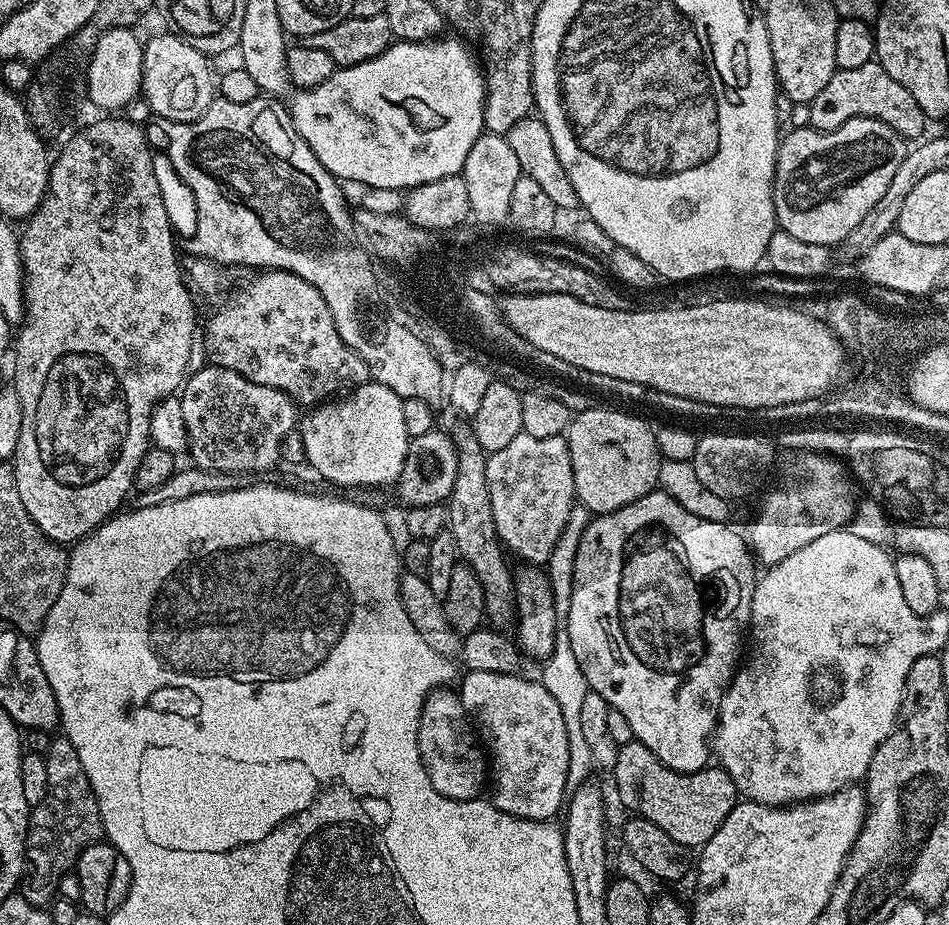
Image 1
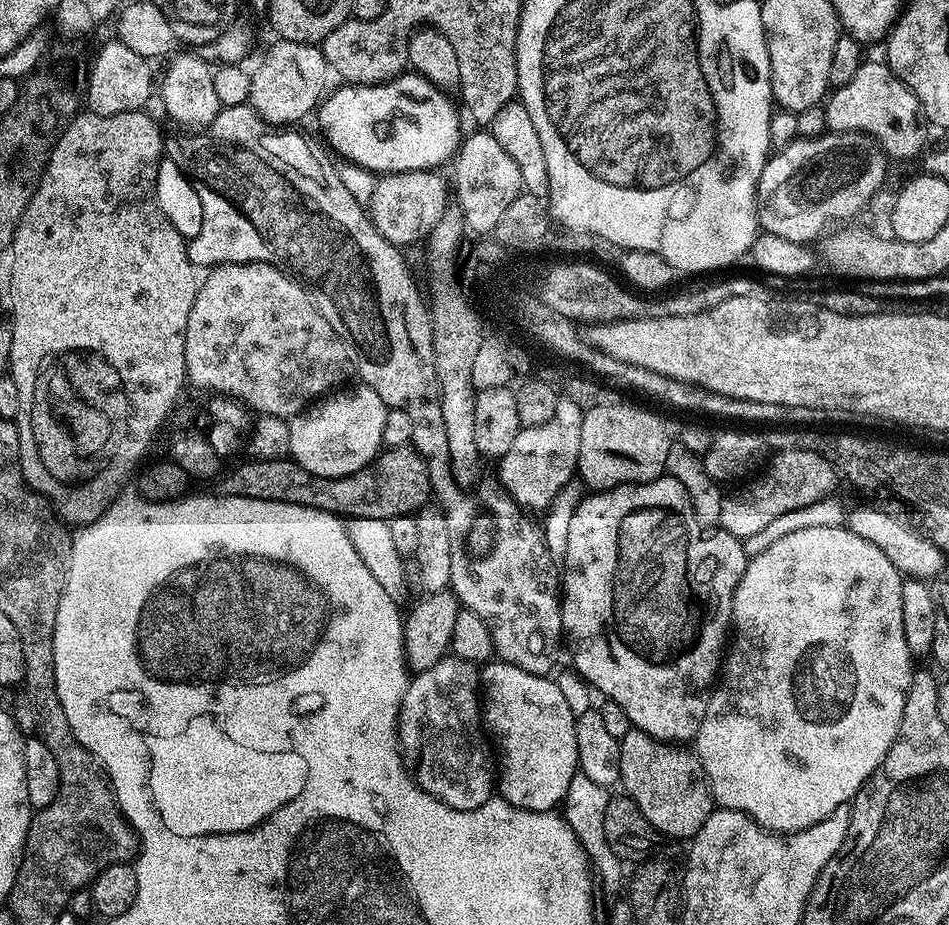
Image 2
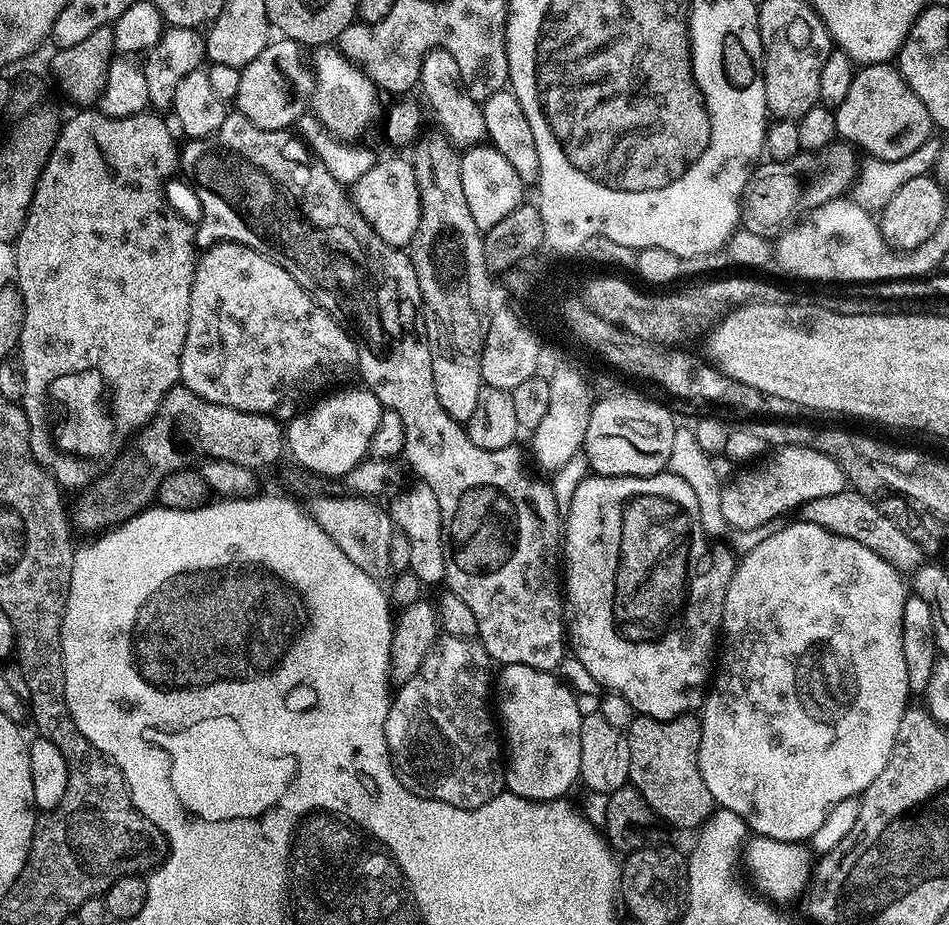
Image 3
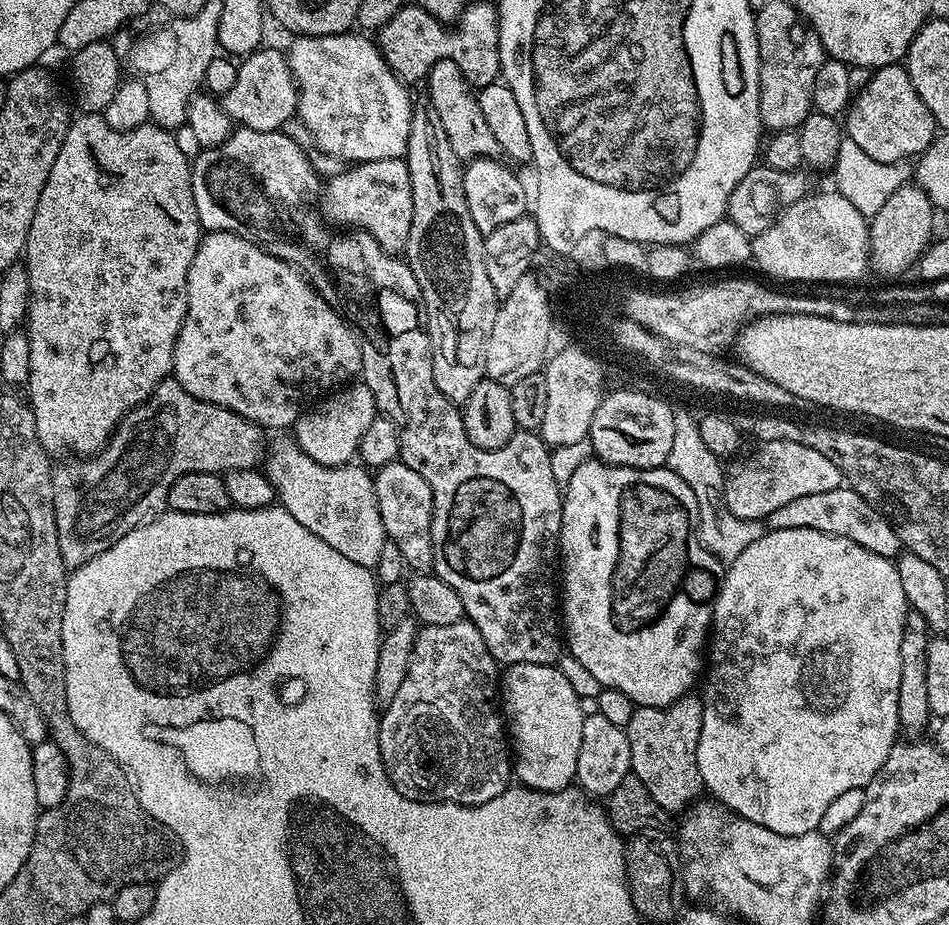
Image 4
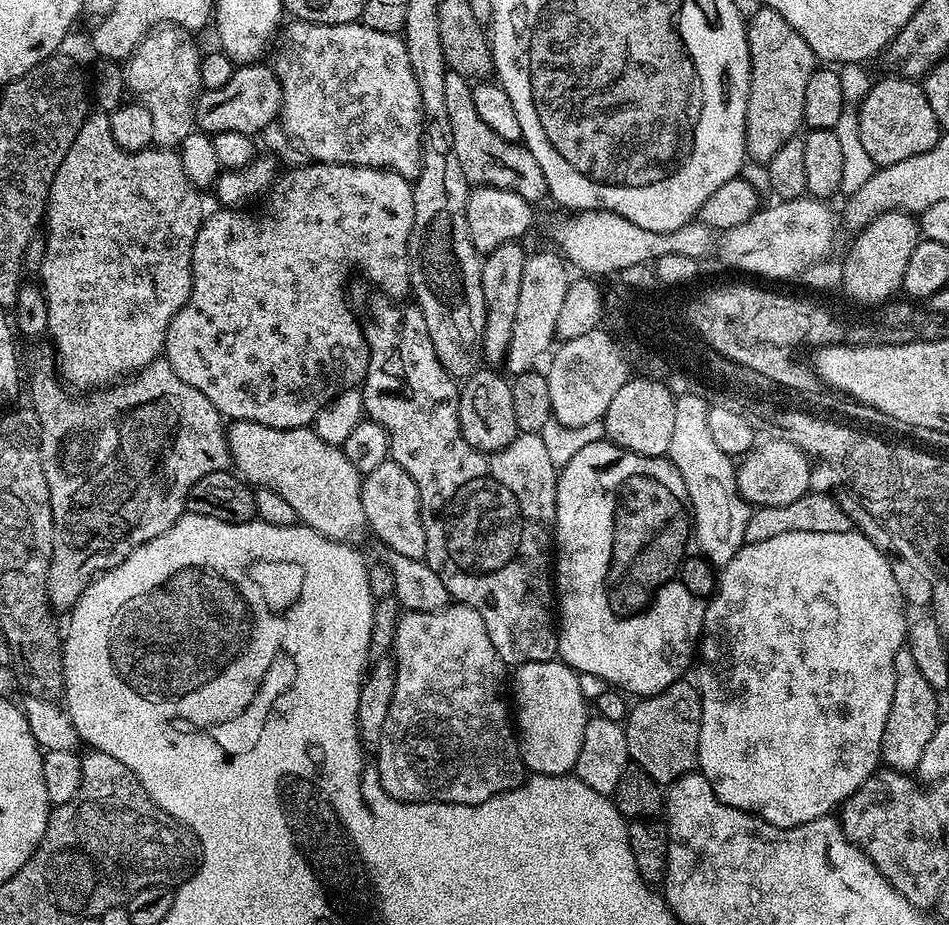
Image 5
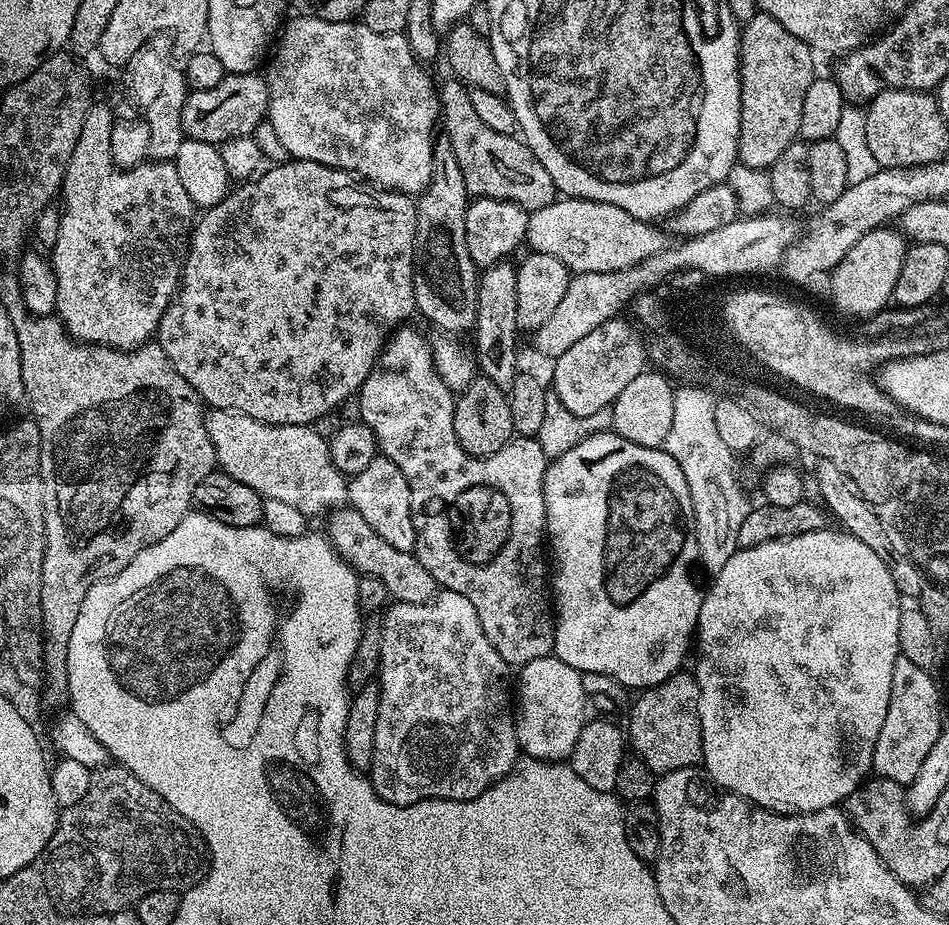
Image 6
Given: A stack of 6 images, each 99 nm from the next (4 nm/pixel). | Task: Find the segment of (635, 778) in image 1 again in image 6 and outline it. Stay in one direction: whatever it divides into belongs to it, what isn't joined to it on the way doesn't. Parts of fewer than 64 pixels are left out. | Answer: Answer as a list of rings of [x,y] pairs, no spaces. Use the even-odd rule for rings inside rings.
[[[691,671],[675,672],[666,682],[639,693],[636,705],[628,716],[626,736],[630,748],[653,774],[673,772],[679,768],[699,765],[704,758],[702,750],[702,730],[698,714],[700,691],[695,675]]]

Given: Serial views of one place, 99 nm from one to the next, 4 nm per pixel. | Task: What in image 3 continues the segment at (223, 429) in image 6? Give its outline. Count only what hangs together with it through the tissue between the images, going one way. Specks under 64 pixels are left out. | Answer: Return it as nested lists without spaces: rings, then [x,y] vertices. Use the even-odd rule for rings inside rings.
[[[320,498],[315,501],[316,512],[314,519],[326,534],[358,566],[358,570],[366,570],[370,578],[384,582],[389,579],[392,567],[390,566],[390,538],[394,531],[391,515],[379,508],[379,503],[371,502],[366,498],[343,498],[344,500],[328,500]]]

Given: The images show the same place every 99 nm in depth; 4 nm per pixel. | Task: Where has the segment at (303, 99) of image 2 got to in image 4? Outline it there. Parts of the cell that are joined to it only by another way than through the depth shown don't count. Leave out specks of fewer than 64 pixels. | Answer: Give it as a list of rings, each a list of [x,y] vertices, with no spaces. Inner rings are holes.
[[[261,46],[249,56],[243,57],[238,64],[238,78],[234,78],[234,86],[222,98],[224,112],[232,120],[233,125],[250,130],[275,132],[280,130],[287,119],[297,115],[296,110],[296,79],[288,65],[287,55],[276,48]]]

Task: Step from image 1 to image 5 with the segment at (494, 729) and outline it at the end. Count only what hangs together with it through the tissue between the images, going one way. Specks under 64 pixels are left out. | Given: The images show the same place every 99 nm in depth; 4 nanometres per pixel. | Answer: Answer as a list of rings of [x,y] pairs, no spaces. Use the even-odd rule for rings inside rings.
[[[559,659],[526,662],[519,665],[515,672],[516,677],[510,680],[510,700],[514,705],[514,731],[525,769],[538,776],[569,775],[578,762],[582,734],[586,734],[586,722],[590,719],[590,704],[582,694],[577,672]]]

